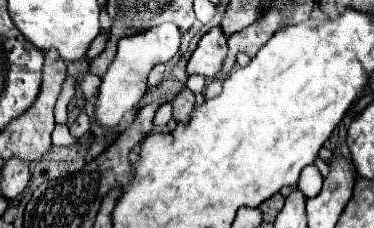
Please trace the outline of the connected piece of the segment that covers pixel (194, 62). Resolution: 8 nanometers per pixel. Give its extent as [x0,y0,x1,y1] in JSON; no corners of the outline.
[187,28,227,78]

